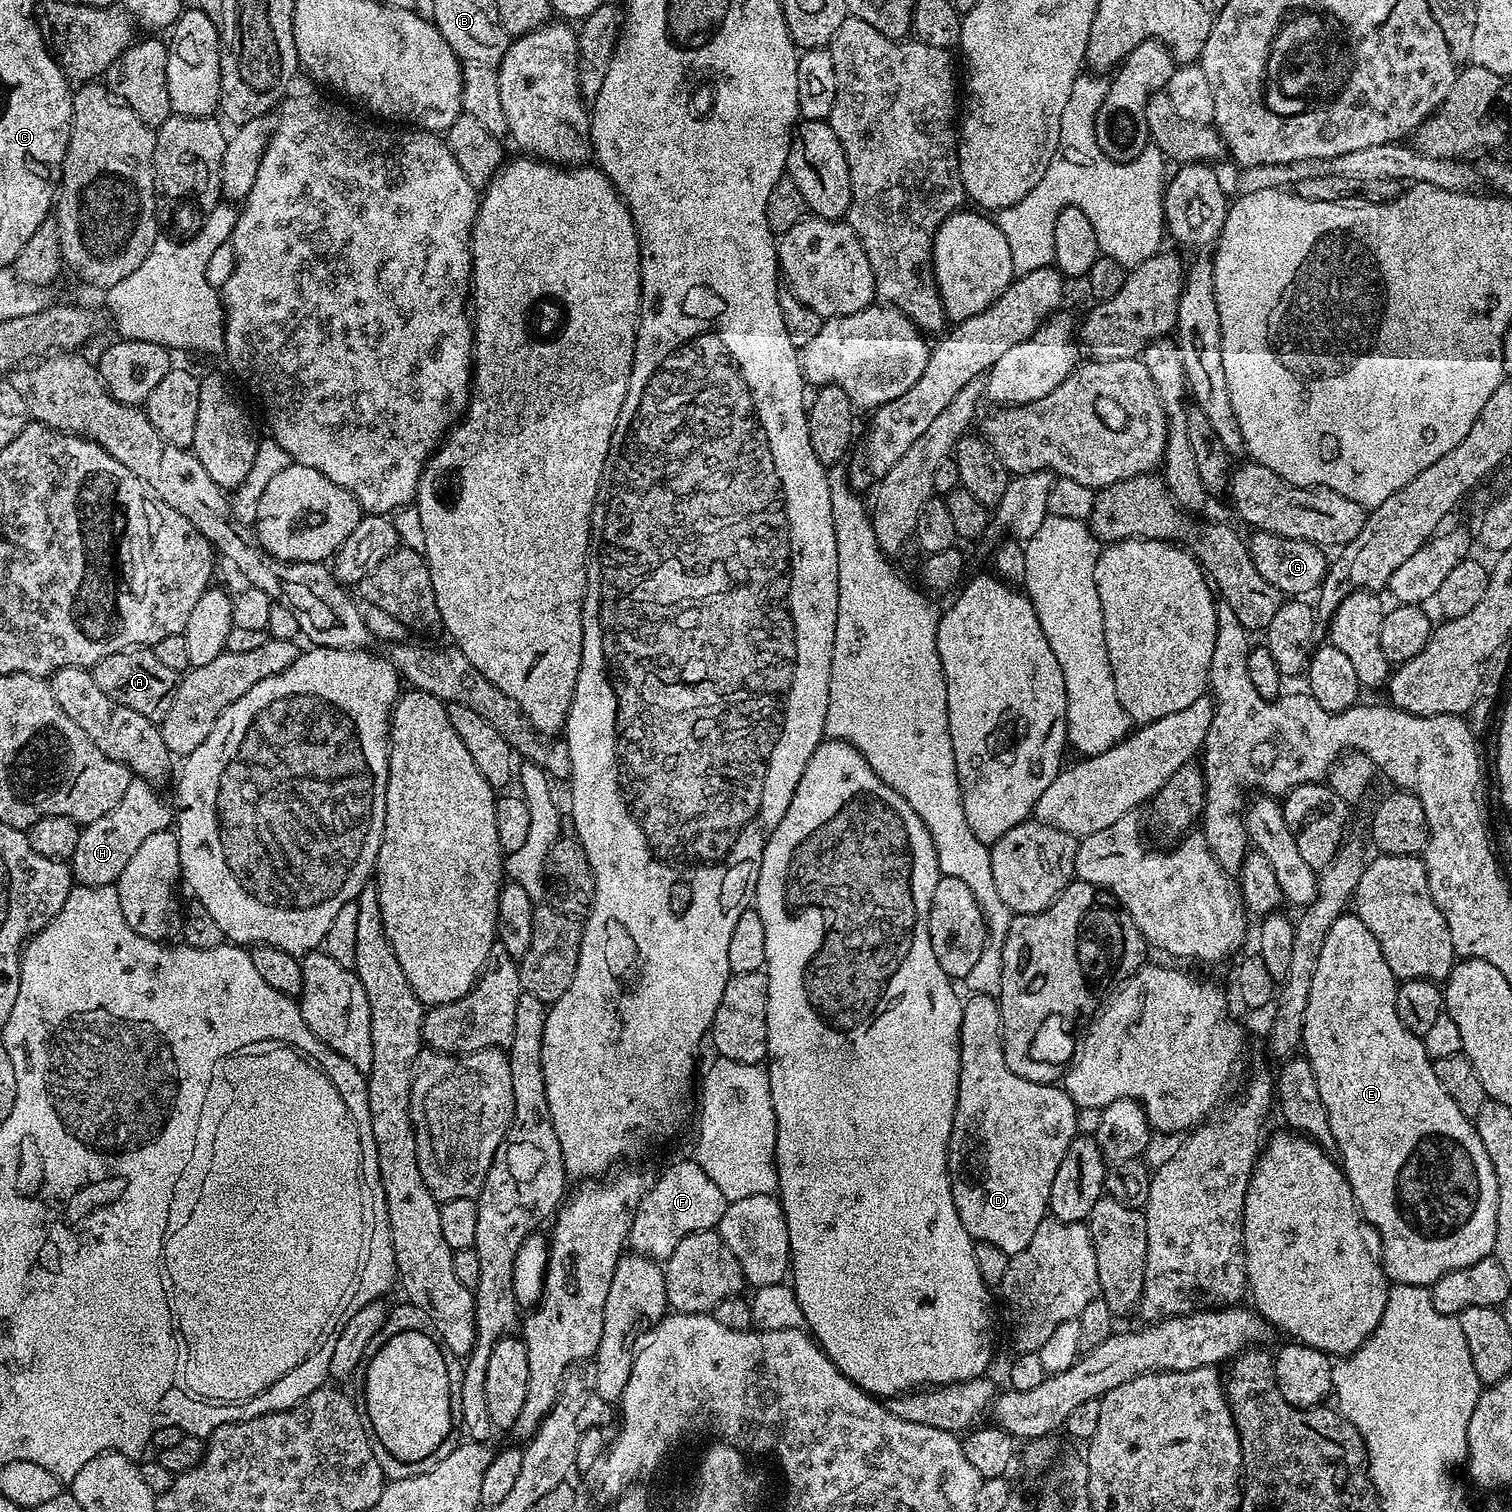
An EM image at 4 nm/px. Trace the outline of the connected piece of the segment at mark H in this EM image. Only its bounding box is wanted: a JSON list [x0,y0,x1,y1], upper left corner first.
[70,778,173,888]

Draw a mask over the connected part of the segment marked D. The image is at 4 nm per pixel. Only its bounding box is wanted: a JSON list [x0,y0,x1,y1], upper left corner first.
[948,995,1078,1256]

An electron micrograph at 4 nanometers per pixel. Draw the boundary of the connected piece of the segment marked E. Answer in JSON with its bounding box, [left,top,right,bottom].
[1302,914,1498,1286]

